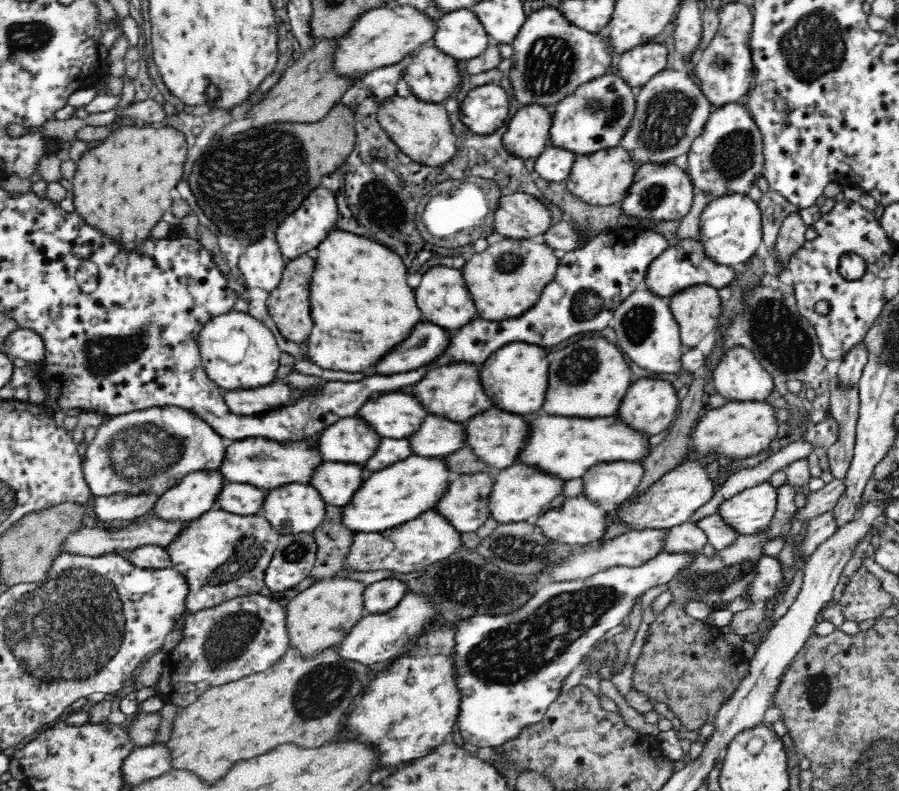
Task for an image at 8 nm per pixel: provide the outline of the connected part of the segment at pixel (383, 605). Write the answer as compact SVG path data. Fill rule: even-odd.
M394 576L369 584L364 593L366 614L381 615L390 612L398 606L406 592L406 582Z

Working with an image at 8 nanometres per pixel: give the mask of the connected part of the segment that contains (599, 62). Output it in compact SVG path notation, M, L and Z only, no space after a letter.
M543 5L527 16L525 25L511 44L513 66L508 78L520 106L559 103L579 86L608 74L617 54L610 33L586 30L570 21L560 7L552 5Z

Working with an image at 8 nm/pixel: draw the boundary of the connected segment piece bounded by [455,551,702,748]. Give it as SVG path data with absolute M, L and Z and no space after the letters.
M664 551L644 566L609 566L583 579L556 581L540 586L522 608L502 616L478 614L458 626L458 683L461 689L461 712L456 728L465 741L486 748L498 747L520 736L522 730L538 724L549 706L558 700L570 672L582 664L598 640L627 619L636 599L653 586L672 582L694 564L698 551Z

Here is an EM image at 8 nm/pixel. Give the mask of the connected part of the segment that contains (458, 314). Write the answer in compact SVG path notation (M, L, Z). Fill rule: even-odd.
M438 266L434 270L428 270L424 274L422 284L416 288L416 298L418 298L418 306L422 310L422 316L442 328L462 328L476 314L476 306L474 306L470 290L468 290L468 284L464 280L464 274L456 268Z

